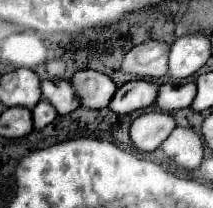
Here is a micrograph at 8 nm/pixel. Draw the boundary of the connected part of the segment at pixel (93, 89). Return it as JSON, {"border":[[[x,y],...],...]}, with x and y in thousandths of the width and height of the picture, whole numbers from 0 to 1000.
{"border":[[[371,337],[324,394],[362,442],[380,510],[427,529],[493,519],[549,433],[540,394],[512,365],[446,337]]]}

